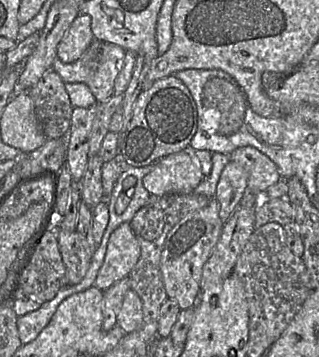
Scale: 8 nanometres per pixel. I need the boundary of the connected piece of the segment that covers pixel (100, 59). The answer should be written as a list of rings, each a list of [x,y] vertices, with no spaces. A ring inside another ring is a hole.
[[[94,39],[86,50],[86,52],[73,63],[63,63],[61,60],[55,58],[52,71],[59,74],[65,83],[83,83],[86,84],[98,103],[104,102],[112,97],[114,94],[114,83],[120,73],[126,50],[120,46],[106,43]]]

